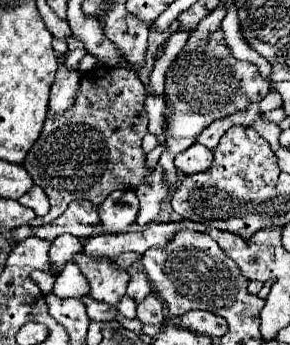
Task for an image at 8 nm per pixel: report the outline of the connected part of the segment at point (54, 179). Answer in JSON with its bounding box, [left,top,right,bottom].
[23,66,153,232]

